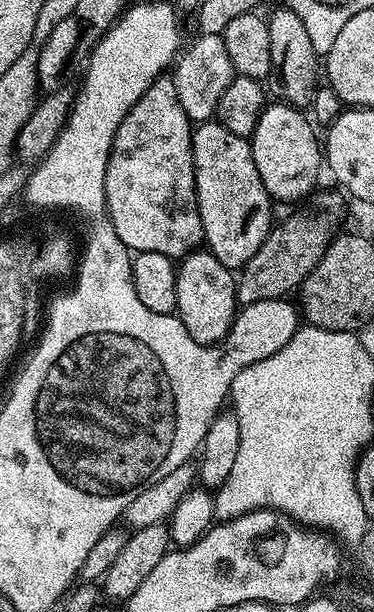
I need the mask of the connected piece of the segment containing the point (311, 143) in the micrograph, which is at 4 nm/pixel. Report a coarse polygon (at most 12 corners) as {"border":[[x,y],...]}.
{"border":[[265,105],[250,141],[277,203],[307,199],[322,170],[309,115]]}

